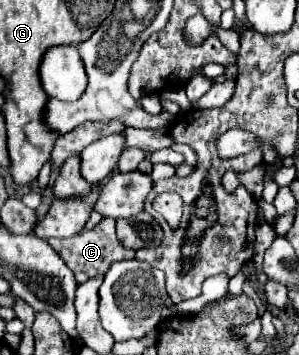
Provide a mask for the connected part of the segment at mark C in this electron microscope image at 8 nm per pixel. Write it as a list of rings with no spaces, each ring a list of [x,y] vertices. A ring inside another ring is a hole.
[[[102,218],[98,226],[94,226],[88,232],[80,232],[72,238],[66,238],[66,240],[50,238],[48,242],[60,254],[60,258],[68,264],[68,268],[74,272],[78,282],[86,282],[88,278],[92,278],[96,274],[106,274],[108,266],[112,266],[112,262],[134,258],[134,250],[128,250],[118,242],[118,238],[116,238],[116,220],[112,220],[112,218]]]

